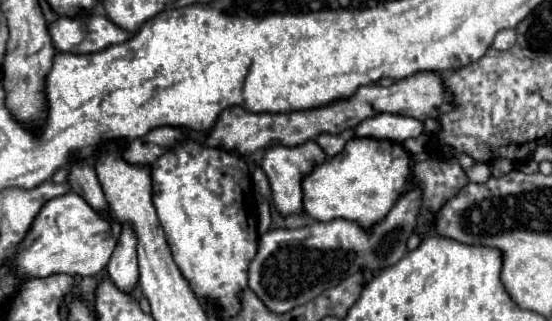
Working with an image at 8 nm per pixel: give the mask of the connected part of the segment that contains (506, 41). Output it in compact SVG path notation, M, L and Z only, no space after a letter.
M505 29L505 31L499 31L492 46L499 51L506 51L511 48L513 43L515 43L515 37L517 37L515 29Z

